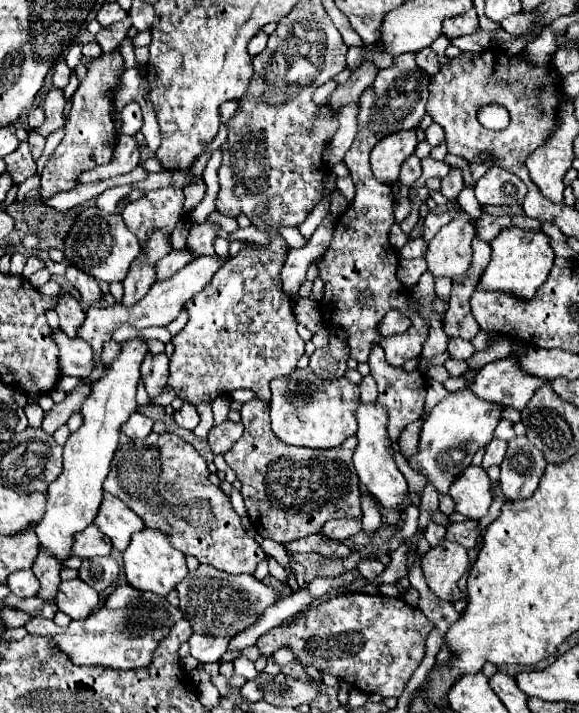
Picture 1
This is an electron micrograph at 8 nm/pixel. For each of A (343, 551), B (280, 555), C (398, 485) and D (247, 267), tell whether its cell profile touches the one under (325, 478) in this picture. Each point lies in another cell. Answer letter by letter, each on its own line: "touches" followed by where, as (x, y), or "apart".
A: touches (301, 537)
B: touches (269, 539)
C: touches (352, 460)
D: touches (261, 400)

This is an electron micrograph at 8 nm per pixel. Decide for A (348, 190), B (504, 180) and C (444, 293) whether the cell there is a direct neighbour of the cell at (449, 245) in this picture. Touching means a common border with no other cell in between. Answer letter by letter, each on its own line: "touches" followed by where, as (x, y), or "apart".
A: apart
B: apart
C: touches (444, 277)

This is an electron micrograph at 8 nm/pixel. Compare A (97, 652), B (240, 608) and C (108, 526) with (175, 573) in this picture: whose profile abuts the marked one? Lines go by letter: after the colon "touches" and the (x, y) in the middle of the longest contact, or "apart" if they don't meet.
A: touches (145, 590)
B: touches (181, 579)
C: touches (131, 537)

